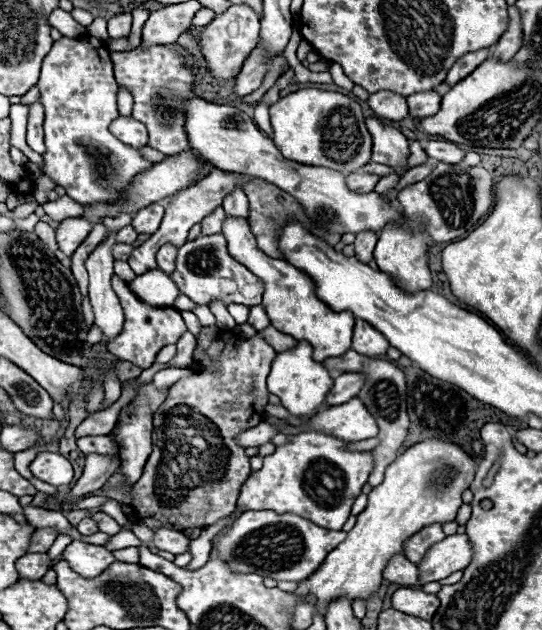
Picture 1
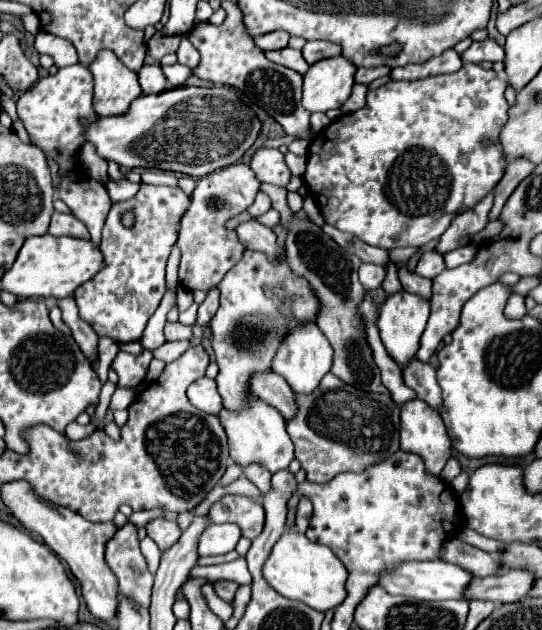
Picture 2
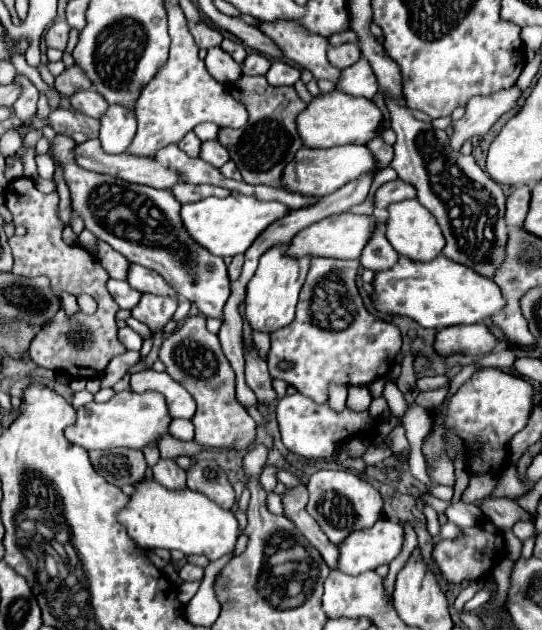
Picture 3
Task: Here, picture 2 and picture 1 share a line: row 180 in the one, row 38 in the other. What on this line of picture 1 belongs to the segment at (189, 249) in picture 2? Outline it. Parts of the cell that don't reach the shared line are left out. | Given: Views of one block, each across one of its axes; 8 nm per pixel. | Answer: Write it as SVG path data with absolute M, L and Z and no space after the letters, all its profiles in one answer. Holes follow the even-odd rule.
M244 4L230 6L224 14L220 14L206 28L202 28L198 36L200 48L208 62L208 70L212 72L212 78L218 80L218 84L234 84L238 72L242 70L244 60L256 48L258 36L260 36L258 14L250 6L244 6Z

